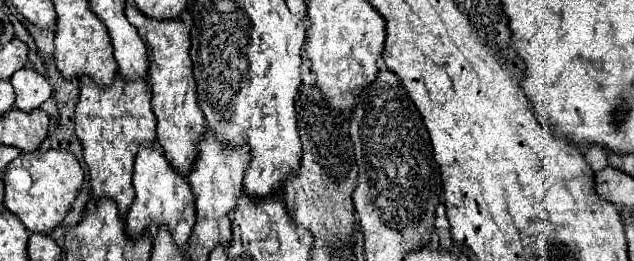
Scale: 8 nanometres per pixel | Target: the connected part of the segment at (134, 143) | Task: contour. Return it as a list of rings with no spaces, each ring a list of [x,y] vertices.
[[[89,78],[81,80],[81,96],[75,110],[75,134],[83,146],[83,158],[89,166],[91,200],[111,198],[125,218],[133,202],[133,162],[143,144],[155,142],[155,114],[151,110],[149,84],[143,80],[125,82],[115,78],[113,86],[99,88]]]

